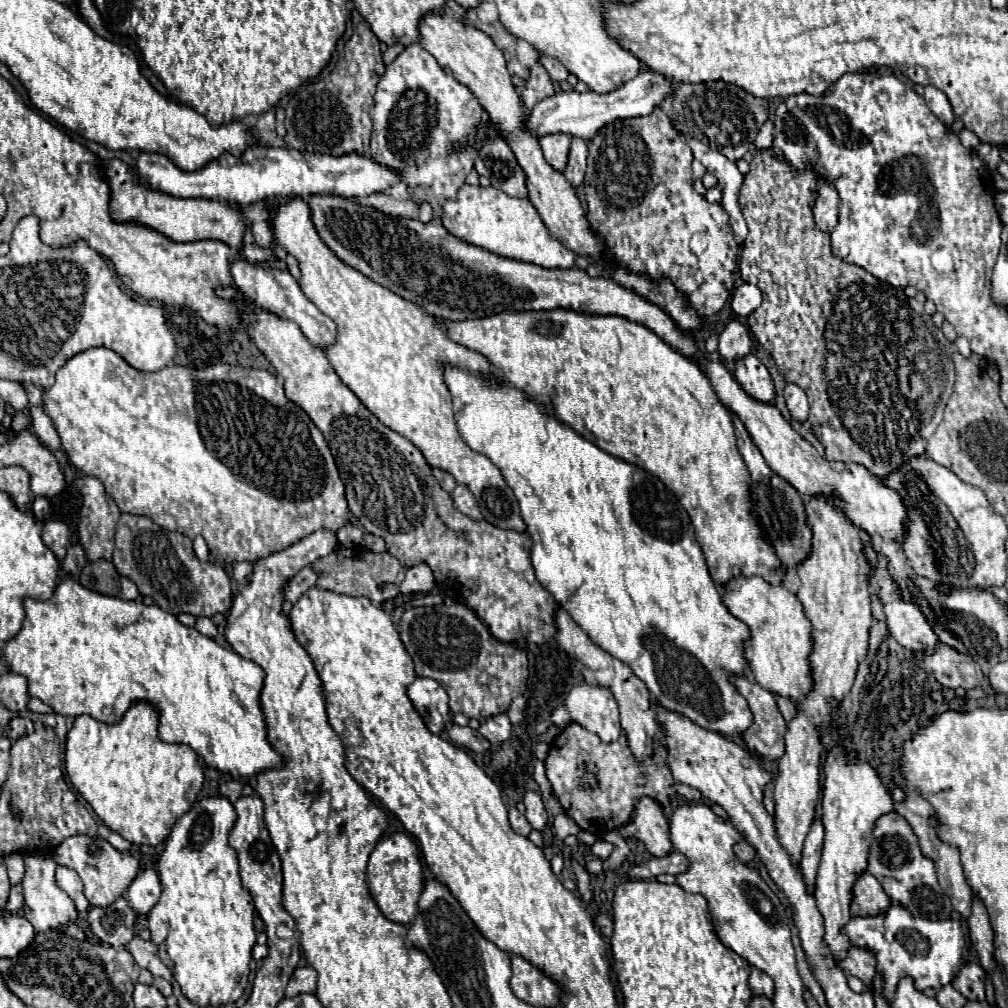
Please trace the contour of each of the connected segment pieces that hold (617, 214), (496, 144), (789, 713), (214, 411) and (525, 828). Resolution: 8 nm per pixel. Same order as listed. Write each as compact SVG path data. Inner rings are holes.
M655 107L647 117L617 119L605 125L589 141L585 193L587 185L595 189L597 199L587 199L587 219L591 229L601 233L609 257L633 273L647 273L653 279L667 277L681 289L701 317L715 315L727 301L733 289L733 273L737 271L739 245L729 229L729 215L721 205L709 205L703 195L693 189L691 179L693 153L671 119L661 107Z
M489 141L489 145L483 145L477 153L475 169L479 175L487 177L493 187L505 191L509 197L527 199L525 171L505 141Z
M775 695L775 699L777 699L777 705L779 705L779 711L781 711L783 719L785 721L791 721L793 719L793 713L797 713L793 701L789 697L781 697L781 695Z
M95 347L87 349L75 357L71 357L59 371L57 371L57 381L53 387L43 391L43 409L45 413L53 419L55 429L59 431L63 449L69 455L69 461L81 469L85 475L93 475L103 481L107 495L117 503L121 513L133 513L133 515L145 515L163 529L169 531L179 531L187 535L189 539L195 539L201 535L207 545L211 555L231 567L235 561L257 561L263 557L269 557L271 553L277 553L299 539L307 537L309 533L317 529L339 529L347 523L347 501L345 501L345 487L339 479L339 471L335 467L333 455L329 451L327 441L323 439L321 431L315 427L315 423L309 419L309 415L297 407L295 403L289 403L289 439L287 439L287 397L283 387L277 383L277 379L263 369L245 369L239 365L211 365L205 369L189 369L181 365L171 365L165 369L159 369L155 373L143 373L127 365L117 353L105 347ZM255 401L257 401L257 439L255 439Z
M515 807L509 809L509 821L511 821L511 827L513 827L515 833L525 835L525 837L531 833L531 825L529 825L529 821L527 821L525 815L521 815Z

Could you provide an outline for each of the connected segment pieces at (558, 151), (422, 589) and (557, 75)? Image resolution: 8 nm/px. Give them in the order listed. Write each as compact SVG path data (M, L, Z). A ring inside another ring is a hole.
M555 133L555 135L549 135L549 137L539 137L539 145L543 149L547 163L553 169L563 171L565 165L567 165L567 157L569 157L571 137L565 135L565 133Z
M421 563L407 569L407 575L401 583L401 593L427 593L433 589L433 585L435 585L435 579L429 565Z
M541 55L539 57L541 59L541 63L543 63L543 67L547 69L547 73L549 73L549 77L553 79L553 81L565 81L567 77L569 77L569 71L559 63L559 61L555 61L555 59L551 59L551 57L545 57L545 55Z

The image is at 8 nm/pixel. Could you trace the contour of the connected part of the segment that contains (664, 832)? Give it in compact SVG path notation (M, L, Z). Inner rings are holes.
M639 797L635 811L629 823L619 827L619 833L627 837L635 837L655 855L663 857L673 851L669 841L669 823L661 809L661 805L651 797Z

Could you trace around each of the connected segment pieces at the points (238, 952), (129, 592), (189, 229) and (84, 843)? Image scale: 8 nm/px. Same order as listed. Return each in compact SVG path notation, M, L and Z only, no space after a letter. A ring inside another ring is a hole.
M207 797L195 803L195 807L177 821L157 863L163 889L161 899L147 915L151 941L157 945L161 961L171 969L175 981L181 985L183 995L199 1007L235 1003L243 995L251 971L251 949L257 941L253 927L255 905L251 895L241 885L237 853L227 843L235 819L235 809L225 797Z
M121 577L119 585L121 585L121 599L137 599L139 597L139 591L131 579Z
M111 159L103 163L105 179L111 187L111 217L115 221L135 221L141 225L149 225L157 229L159 233L167 235L173 241L201 241L201 239L221 239L229 247L239 249L243 245L243 235L247 229L251 229L255 243L259 247L275 249L275 237L273 237L273 211L267 201L253 203L249 207L231 205L227 201L211 201L211 199L177 199L159 191L151 191L145 187L137 187L133 169L127 167L119 159Z
M73 835L67 837L53 855L55 863L65 865L83 879L85 885L85 897L93 907L105 907L111 905L117 897L121 897L131 881L139 873L139 859L135 859L131 853L119 853L109 841L99 839L99 837L89 837L89 835Z

